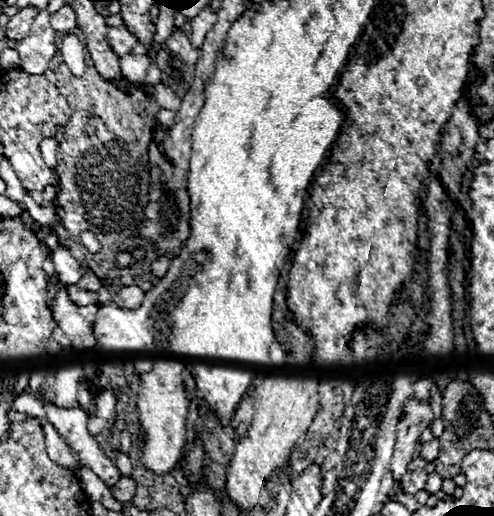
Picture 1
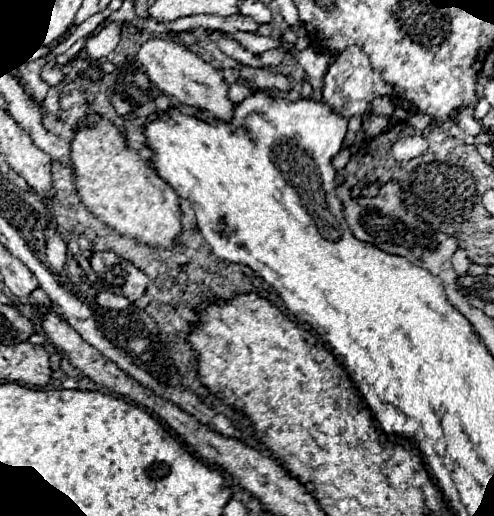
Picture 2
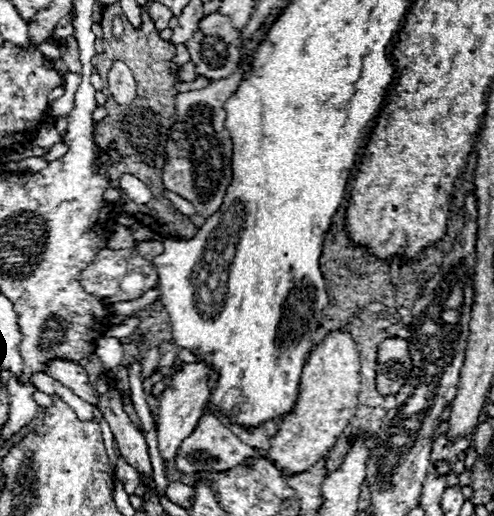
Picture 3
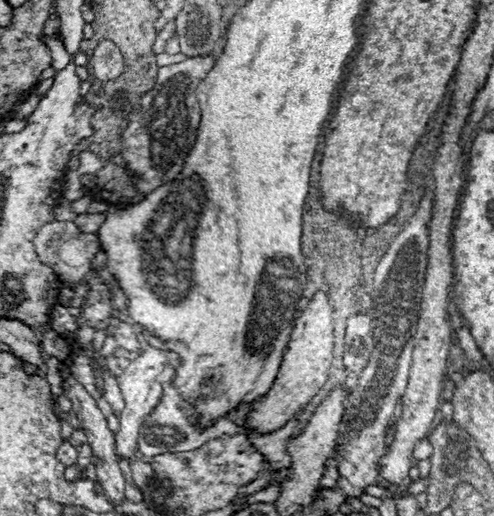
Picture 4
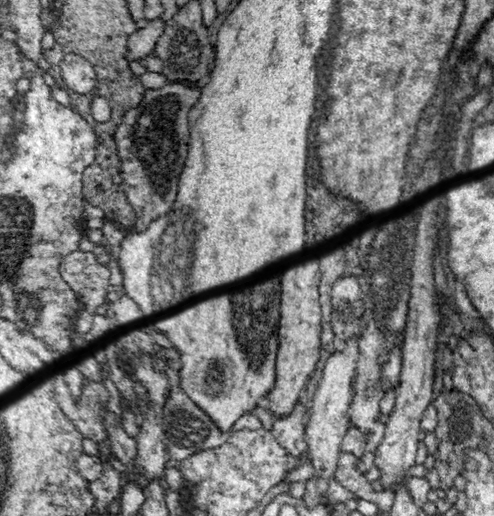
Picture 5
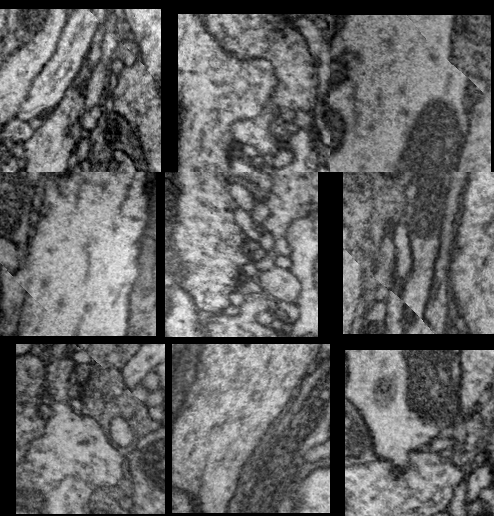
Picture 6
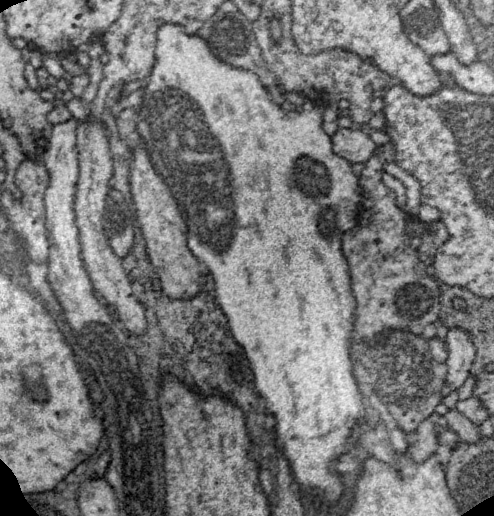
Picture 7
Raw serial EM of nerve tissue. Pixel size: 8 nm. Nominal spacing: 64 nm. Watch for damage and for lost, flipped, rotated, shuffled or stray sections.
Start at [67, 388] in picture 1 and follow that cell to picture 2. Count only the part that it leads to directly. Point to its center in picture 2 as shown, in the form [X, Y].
[251, 8]

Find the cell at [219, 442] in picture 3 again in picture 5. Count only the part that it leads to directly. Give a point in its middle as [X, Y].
[184, 439]

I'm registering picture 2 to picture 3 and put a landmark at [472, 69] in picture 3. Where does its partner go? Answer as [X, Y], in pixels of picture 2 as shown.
[355, 507]

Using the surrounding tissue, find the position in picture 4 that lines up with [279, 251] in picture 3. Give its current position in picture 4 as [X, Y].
[252, 229]

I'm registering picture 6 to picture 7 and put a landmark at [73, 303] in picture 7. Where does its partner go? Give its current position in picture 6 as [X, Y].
[426, 264]

